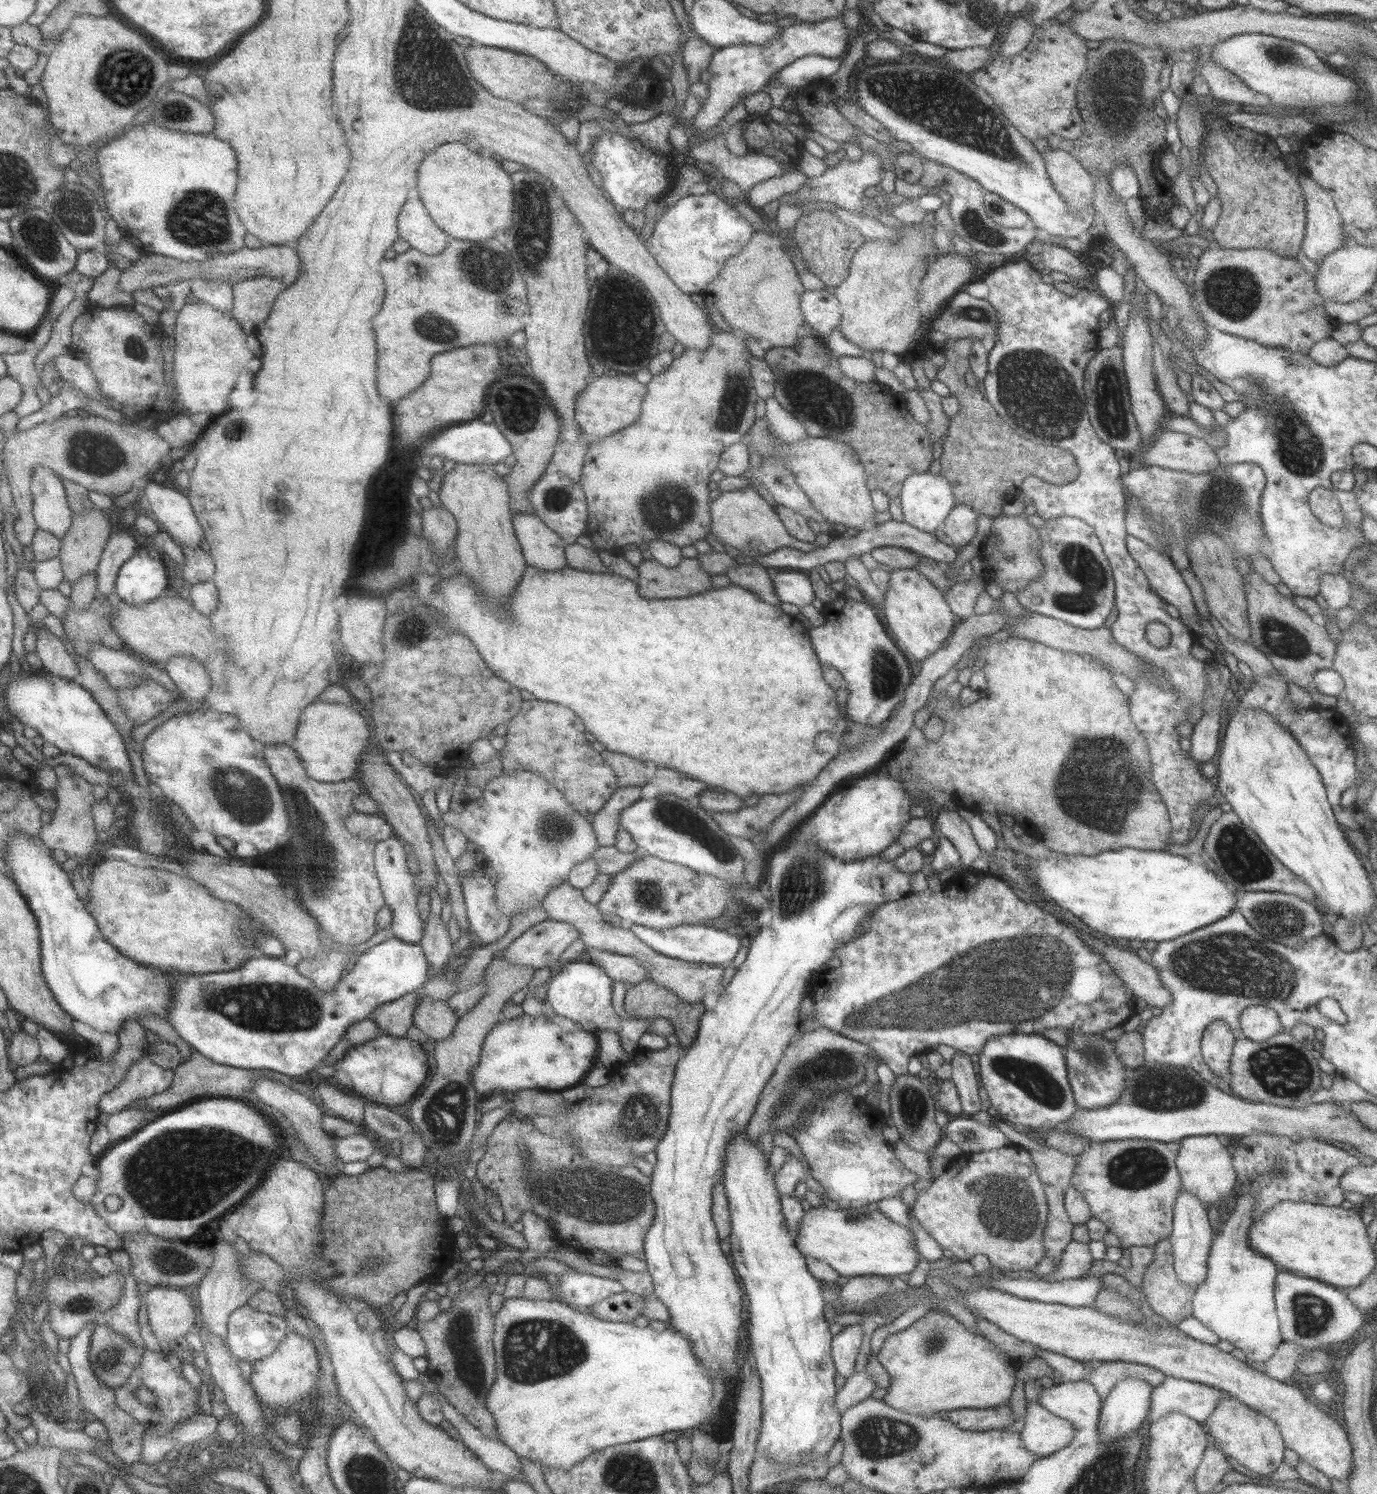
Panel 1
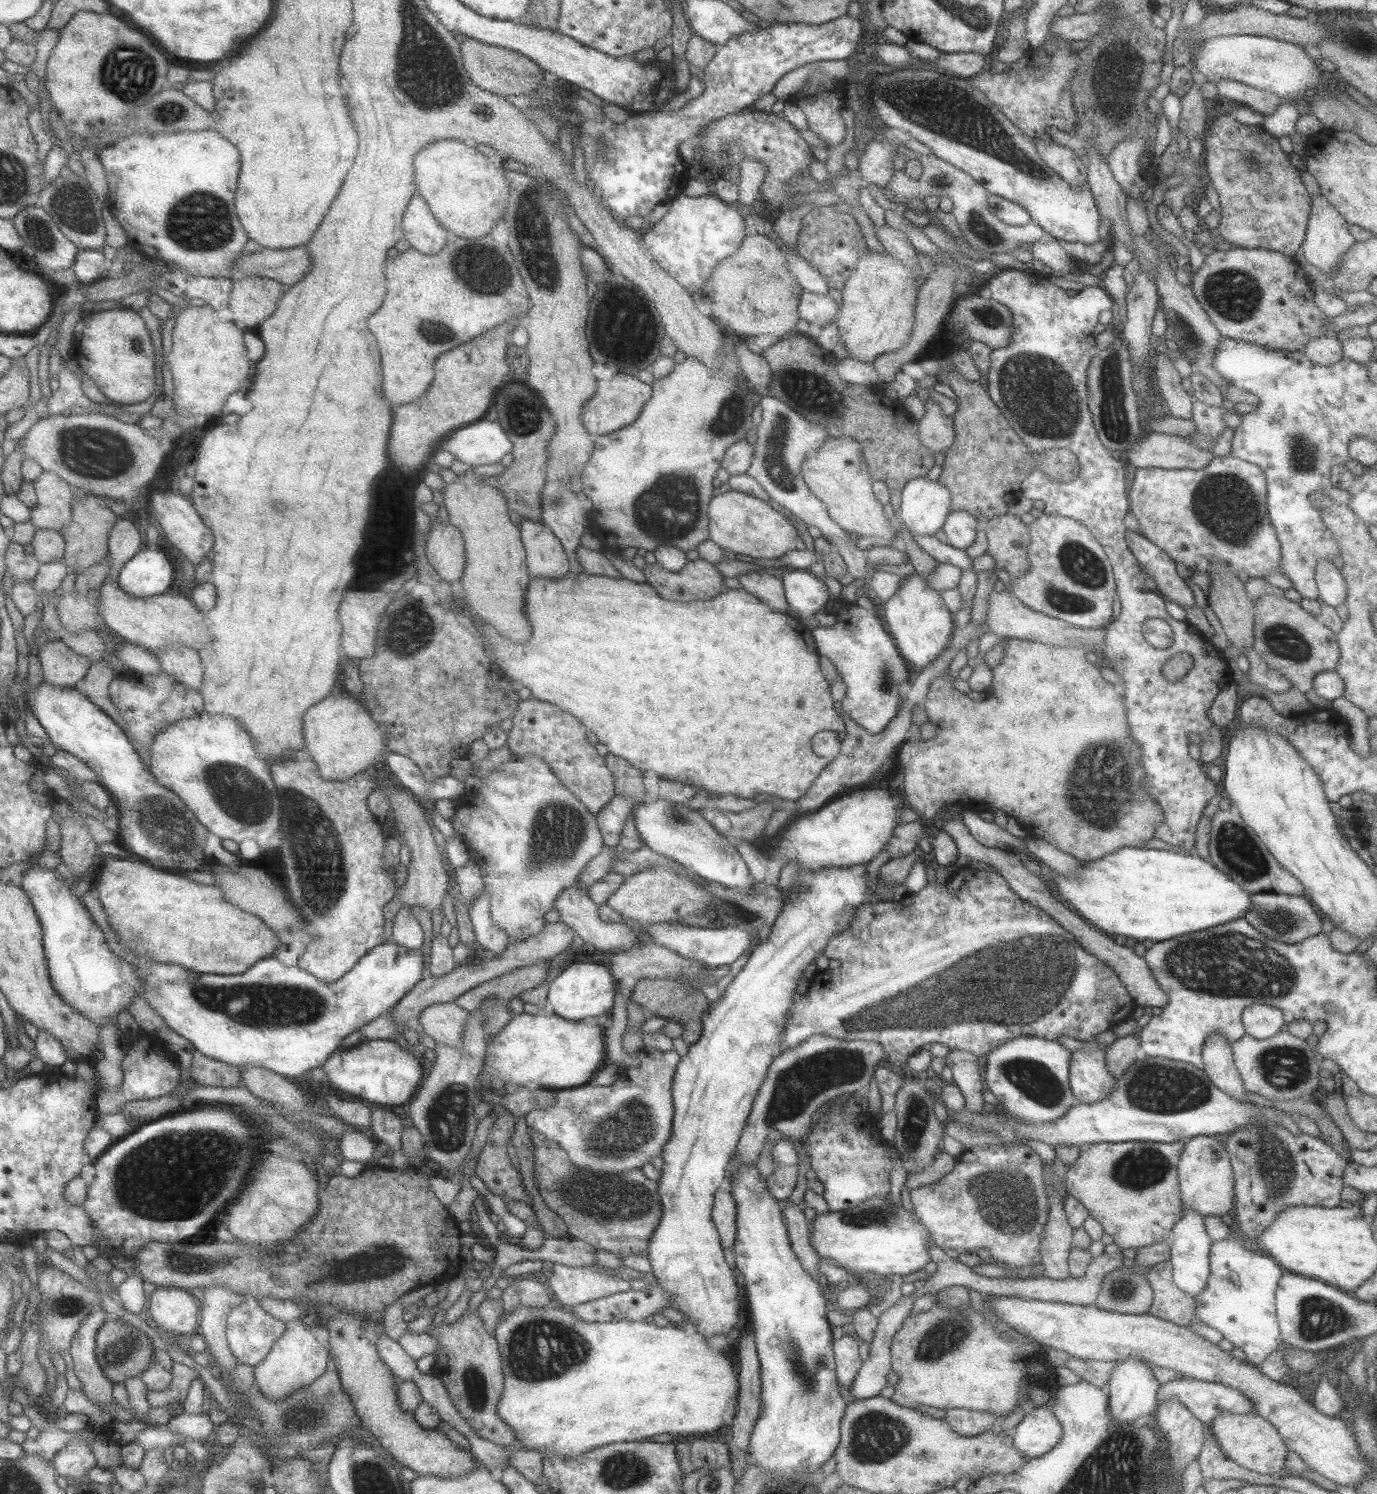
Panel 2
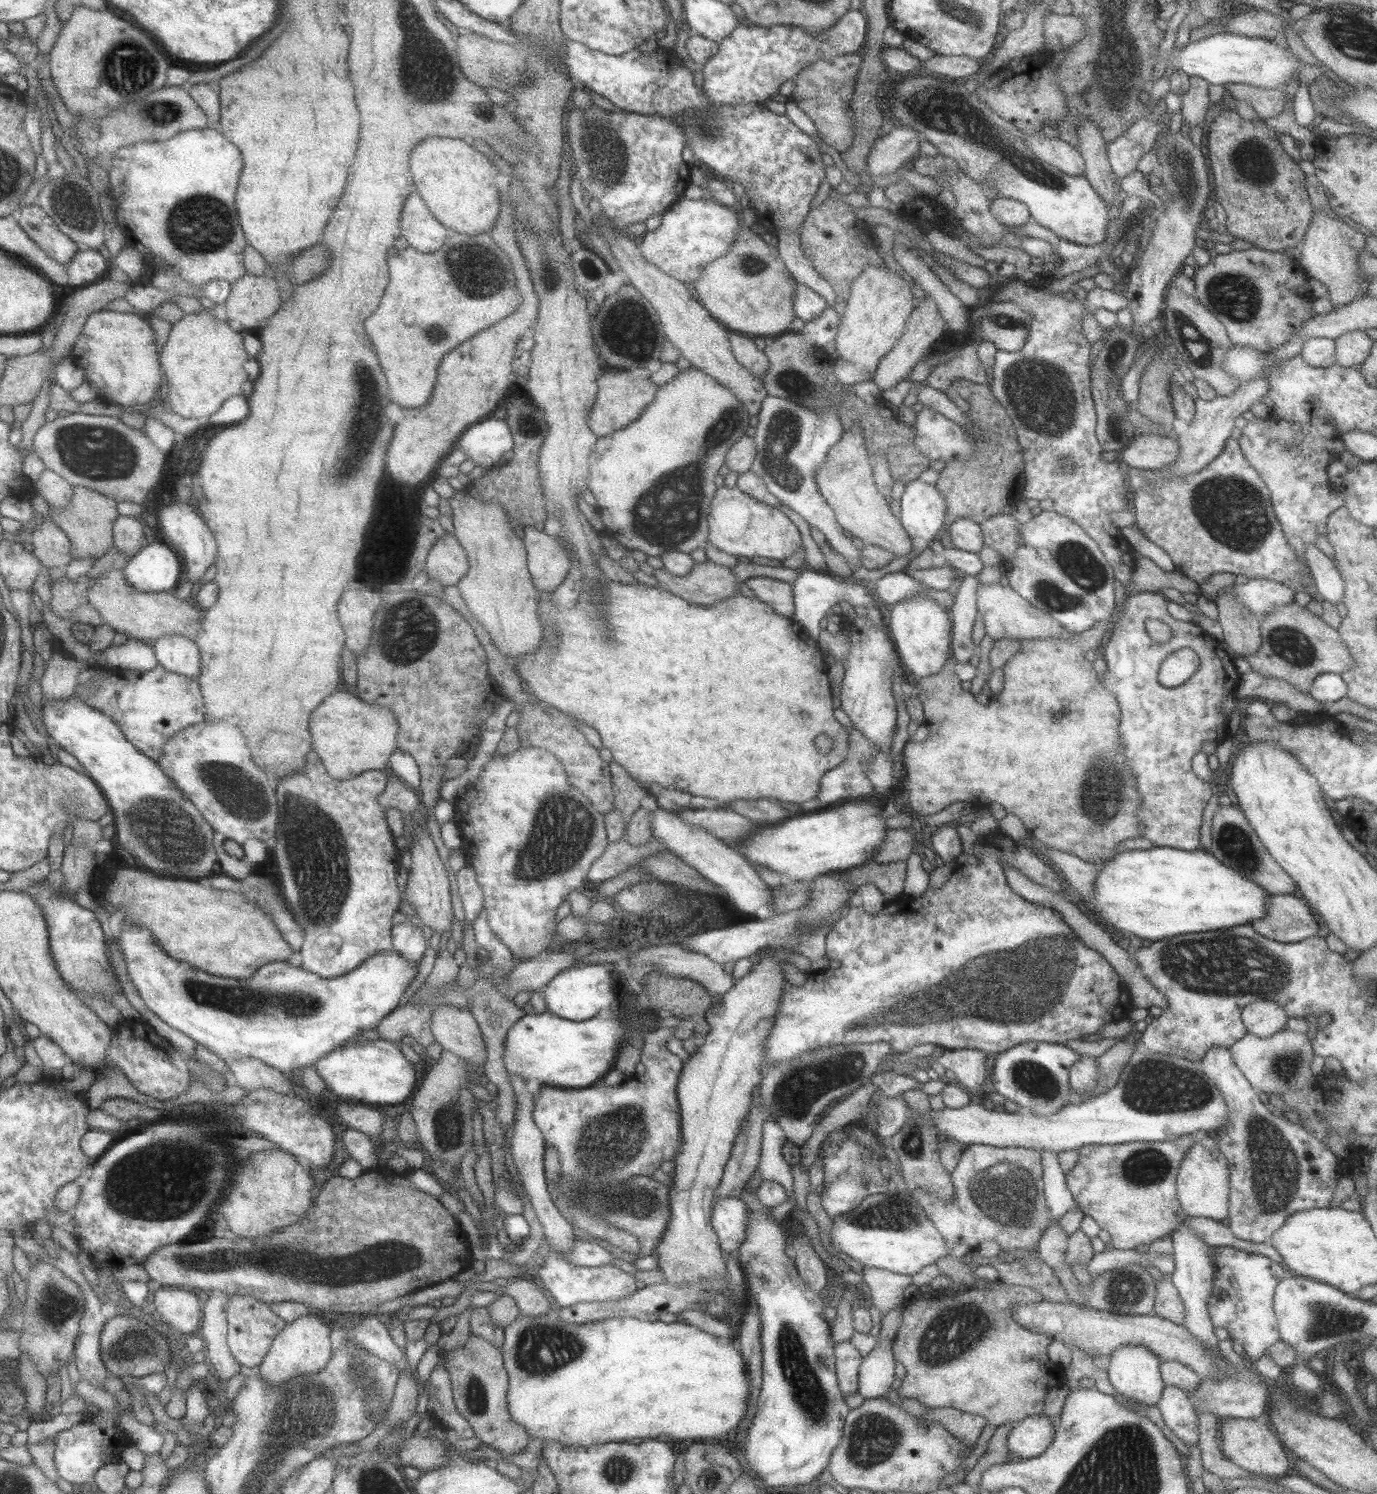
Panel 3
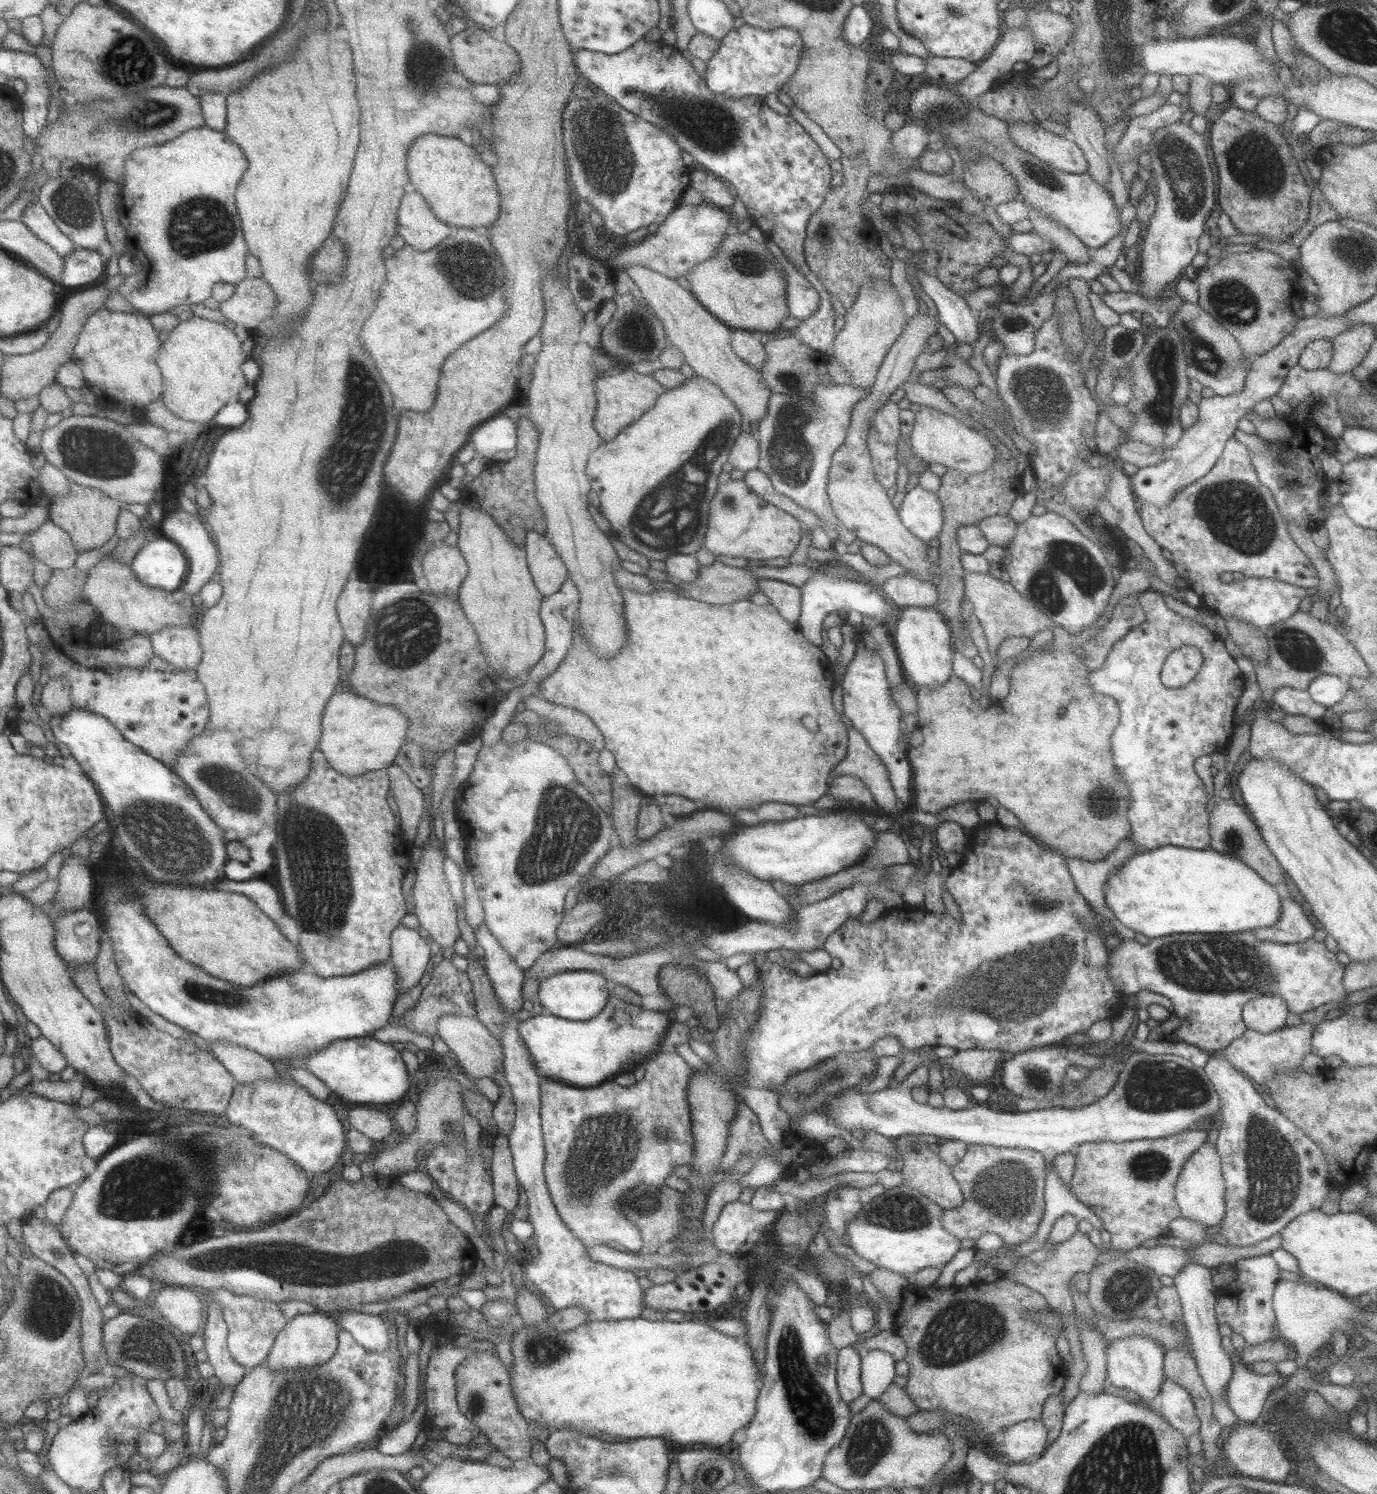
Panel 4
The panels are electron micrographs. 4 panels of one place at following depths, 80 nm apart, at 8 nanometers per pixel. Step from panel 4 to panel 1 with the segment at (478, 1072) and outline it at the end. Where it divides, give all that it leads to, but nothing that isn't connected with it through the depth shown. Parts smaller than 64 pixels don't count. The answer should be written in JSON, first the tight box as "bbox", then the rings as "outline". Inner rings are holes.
{"bbox":[413,996,458,1041],"outline":[[[423,996],[417,1006],[413,1008],[413,1024],[429,1039],[437,1041],[441,1038],[449,1038],[453,1032],[453,1026],[458,1021],[457,1017],[449,1011],[445,1002],[433,1000],[429,996]]]}

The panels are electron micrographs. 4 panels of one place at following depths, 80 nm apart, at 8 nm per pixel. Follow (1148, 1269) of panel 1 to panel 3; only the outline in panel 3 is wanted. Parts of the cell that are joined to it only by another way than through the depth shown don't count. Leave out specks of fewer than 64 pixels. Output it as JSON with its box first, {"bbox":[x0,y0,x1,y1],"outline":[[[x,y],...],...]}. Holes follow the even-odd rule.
{"bbox":[1153,1273,1185,1325],"outline":[[[1163,1273],[1160,1280],[1154,1280],[1154,1287],[1156,1297],[1153,1312],[1161,1318],[1182,1325],[1185,1320],[1185,1307],[1179,1298],[1177,1289],[1171,1282],[1171,1273]]]}

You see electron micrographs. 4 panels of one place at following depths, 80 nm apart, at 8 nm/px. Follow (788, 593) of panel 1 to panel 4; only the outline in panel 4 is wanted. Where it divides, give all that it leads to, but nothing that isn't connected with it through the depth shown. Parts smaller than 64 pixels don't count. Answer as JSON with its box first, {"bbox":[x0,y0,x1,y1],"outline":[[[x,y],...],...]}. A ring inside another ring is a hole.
{"bbox":[797,572,901,647],"outline":[[[815,572],[810,576],[810,579],[807,579],[800,586],[800,611],[797,626],[800,628],[803,637],[809,642],[816,644],[818,647],[821,645],[823,618],[829,612],[837,612],[838,610],[856,610],[863,615],[865,620],[875,620],[891,626],[892,622],[897,620],[896,616],[901,607],[892,608],[891,605],[885,602],[883,596],[881,597],[879,590],[864,579],[852,581],[831,578],[829,575],[825,576],[821,572]],[[893,612],[896,614],[893,614]]]}

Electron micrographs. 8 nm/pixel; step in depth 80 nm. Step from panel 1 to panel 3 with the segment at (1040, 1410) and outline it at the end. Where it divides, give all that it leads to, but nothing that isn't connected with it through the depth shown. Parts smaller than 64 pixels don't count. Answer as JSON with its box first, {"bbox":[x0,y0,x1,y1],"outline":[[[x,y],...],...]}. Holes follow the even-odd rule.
{"bbox":[1007,1414,1056,1460],"outline":[[[1043,1414],[1029,1415],[1011,1425],[1007,1436],[1008,1452],[1017,1460],[1039,1456],[1053,1443],[1056,1429]]]}

